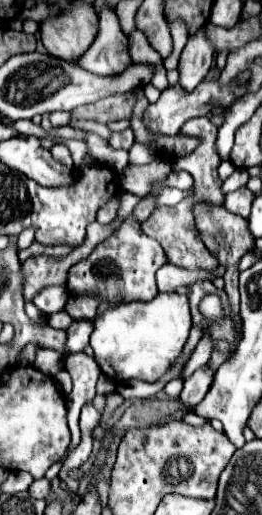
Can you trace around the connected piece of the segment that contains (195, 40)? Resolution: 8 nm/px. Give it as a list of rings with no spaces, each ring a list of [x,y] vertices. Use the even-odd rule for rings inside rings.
[[[201,25],[193,35],[189,35],[189,41],[179,59],[179,85],[185,91],[193,91],[205,79],[213,65],[213,55],[215,49],[207,37],[207,25]]]

